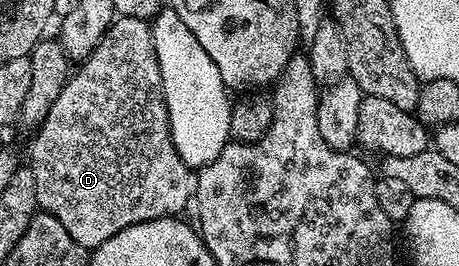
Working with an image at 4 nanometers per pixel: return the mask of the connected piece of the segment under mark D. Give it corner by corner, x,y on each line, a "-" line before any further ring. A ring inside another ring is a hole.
117,16
110,28
105,32
105,36
95,46
95,50
88,58
80,61
81,68
70,75
69,80
63,86
59,98
55,98
55,106
47,114
47,118
42,122
41,127
36,129
33,145
27,152
27,166
33,171
35,178
35,194
37,195
37,206
42,212
49,212
59,222
63,222
63,227
79,246
86,250
97,248
107,238
115,238
119,230
127,230
127,226
135,226
139,222
148,220
158,220
164,216
177,216
185,207
190,207
195,196
195,172
187,167
183,158
175,150
175,142
171,138
169,129
169,119
167,118
167,106
165,105
165,95
161,89
161,75
159,74
159,62
155,58
155,46
153,45
153,29
150,21
131,18
130,16

